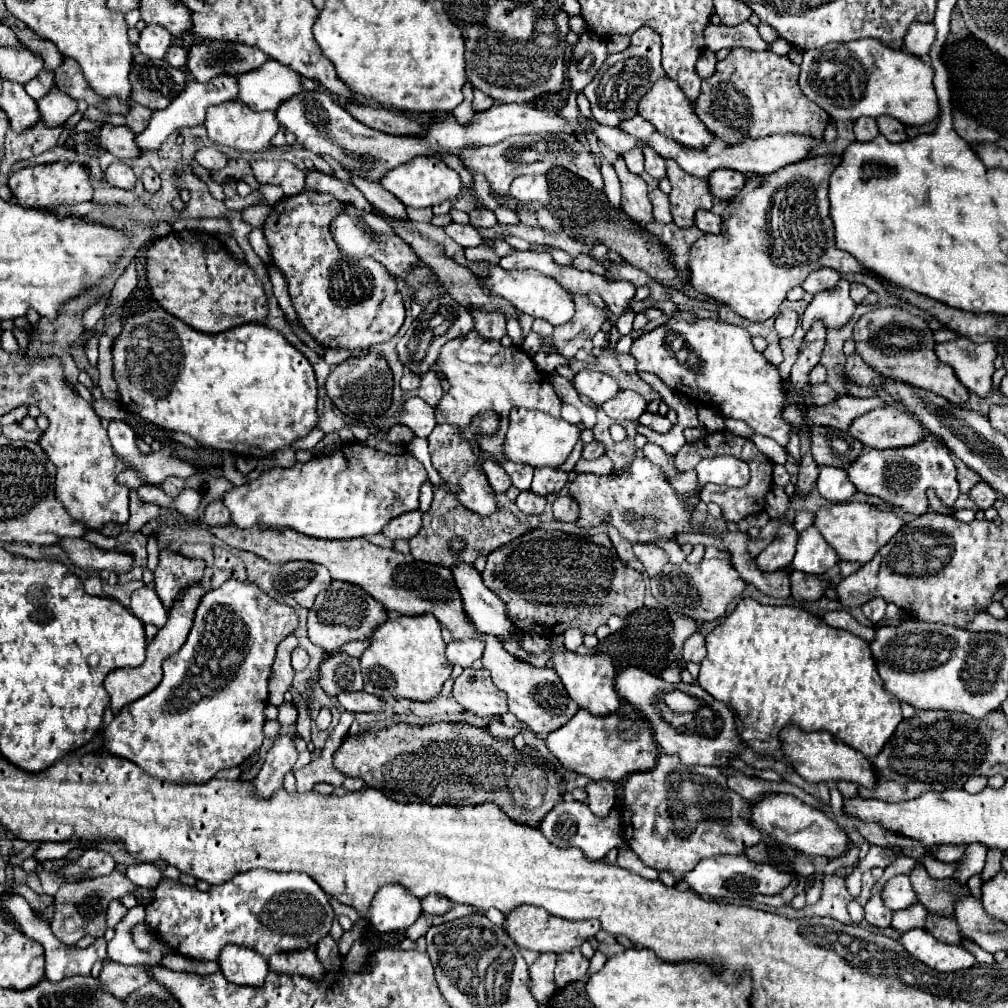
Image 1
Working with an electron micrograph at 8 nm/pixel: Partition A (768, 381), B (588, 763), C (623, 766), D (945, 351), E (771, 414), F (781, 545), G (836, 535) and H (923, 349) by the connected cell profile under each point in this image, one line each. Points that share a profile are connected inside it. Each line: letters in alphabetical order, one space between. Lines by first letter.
A E
B C
D
F
G
H

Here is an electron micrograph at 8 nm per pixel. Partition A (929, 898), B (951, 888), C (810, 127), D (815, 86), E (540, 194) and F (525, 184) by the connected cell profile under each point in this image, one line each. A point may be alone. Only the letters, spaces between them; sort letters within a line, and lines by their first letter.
A B
C
D
E F

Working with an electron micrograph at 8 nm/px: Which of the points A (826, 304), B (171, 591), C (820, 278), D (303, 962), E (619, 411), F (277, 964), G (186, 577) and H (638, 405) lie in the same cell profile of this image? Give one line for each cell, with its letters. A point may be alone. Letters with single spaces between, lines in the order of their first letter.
A
B G
C
D F
E H

